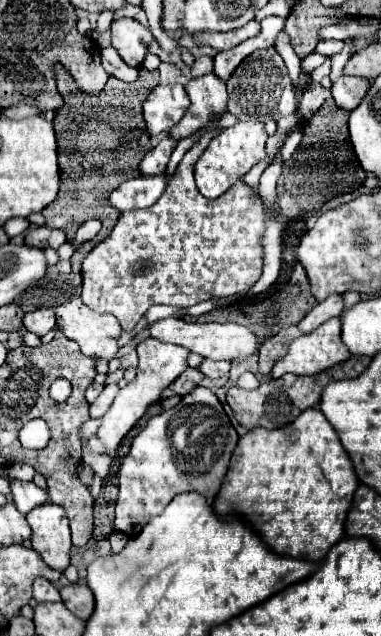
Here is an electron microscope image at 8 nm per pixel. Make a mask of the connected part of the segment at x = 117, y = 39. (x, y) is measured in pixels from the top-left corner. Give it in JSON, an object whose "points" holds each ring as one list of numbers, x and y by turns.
{"points":[[114,19,112,21,112,47,130,67,140,67,150,47,152,33,146,31,136,19]]}

